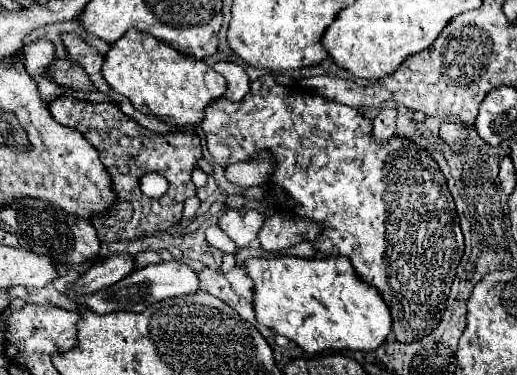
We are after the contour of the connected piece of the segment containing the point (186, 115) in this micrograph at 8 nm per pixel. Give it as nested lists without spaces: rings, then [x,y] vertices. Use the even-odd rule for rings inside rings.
[[[130,29],[110,47],[104,57],[102,75],[114,91],[130,99],[134,109],[180,127],[202,123],[206,107],[226,91],[226,79],[206,61],[180,55],[156,37],[136,29]]]

